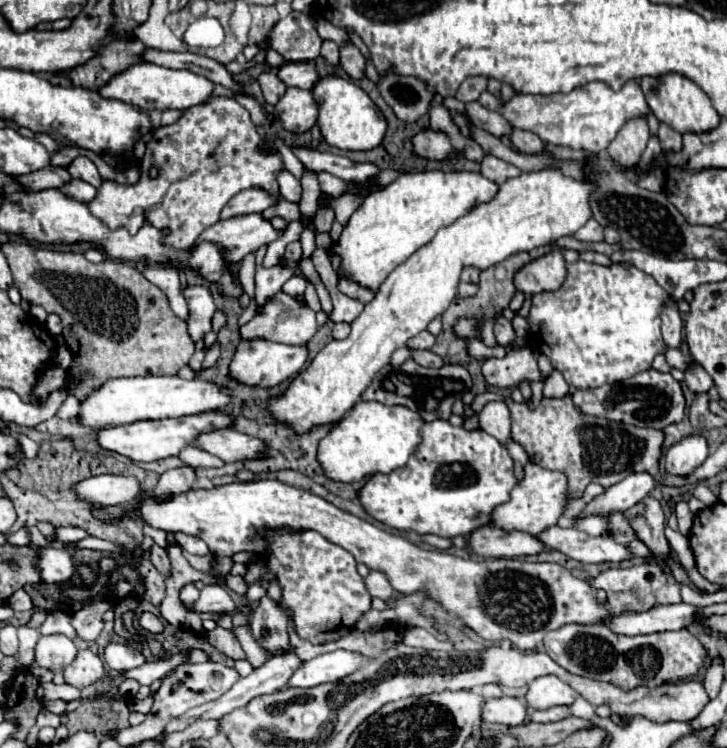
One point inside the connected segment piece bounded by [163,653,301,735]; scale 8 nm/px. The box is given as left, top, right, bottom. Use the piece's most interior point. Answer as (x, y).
(275, 672)

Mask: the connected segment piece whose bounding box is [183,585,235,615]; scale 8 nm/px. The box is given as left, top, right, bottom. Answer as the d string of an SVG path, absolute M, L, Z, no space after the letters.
M205 585L201 589L201 597L191 603L191 605L183 605L187 611L193 613L205 613L205 611L217 611L217 613L233 613L235 611L235 603L231 601L231 597L227 595L227 591L219 585Z

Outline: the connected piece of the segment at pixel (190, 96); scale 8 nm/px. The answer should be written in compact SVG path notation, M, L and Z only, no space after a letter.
M137 63L131 65L127 71L115 75L105 87L99 89L99 93L107 99L119 99L119 101L129 101L129 105L137 105L137 109L149 109L149 111L165 111L165 109L179 109L185 111L193 105L201 105L211 99L213 95L213 83L197 73L191 71L177 71L177 69L167 69L155 63Z

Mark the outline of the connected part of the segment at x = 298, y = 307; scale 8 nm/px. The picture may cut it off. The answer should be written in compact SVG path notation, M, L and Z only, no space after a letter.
M279 291L271 301L263 307L263 313L253 317L247 325L241 327L241 337L251 339L251 337L265 337L277 343L287 343L287 345L303 345L311 339L311 332L316 332L318 325L316 322L316 313L299 297L287 295Z

